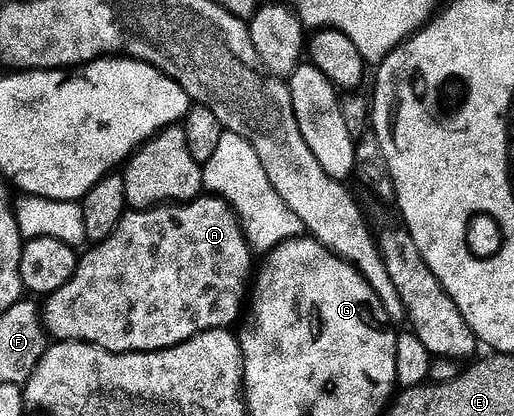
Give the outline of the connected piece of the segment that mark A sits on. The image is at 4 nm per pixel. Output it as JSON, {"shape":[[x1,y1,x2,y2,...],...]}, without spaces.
{"shape":[[205,193,200,198,180,205,155,206,143,211,126,210,119,225,115,225,115,233,111,233,111,237,107,237,107,241,90,246,88,249,90,251,86,255,82,254,78,258,77,268,71,281,67,281,67,285,63,285,63,289,48,296,44,300,45,307,43,303,40,308,41,320,45,323,45,334,49,336,50,340,58,343,90,343,99,349,113,351,117,355,132,351,162,351,168,347,185,343,191,337,204,331,232,328,234,326,232,323,236,324,242,318,243,304,247,299,247,288,250,286,251,272,254,270,255,252,245,239,245,231,233,208,214,194]]}

